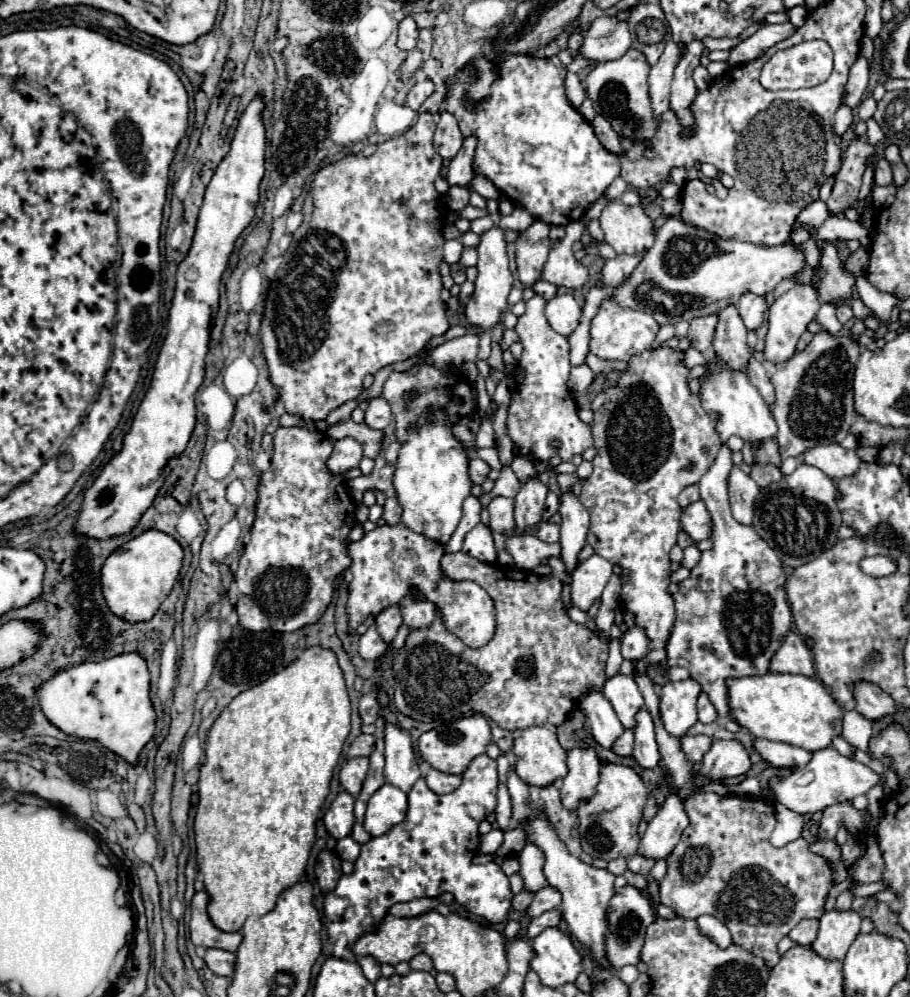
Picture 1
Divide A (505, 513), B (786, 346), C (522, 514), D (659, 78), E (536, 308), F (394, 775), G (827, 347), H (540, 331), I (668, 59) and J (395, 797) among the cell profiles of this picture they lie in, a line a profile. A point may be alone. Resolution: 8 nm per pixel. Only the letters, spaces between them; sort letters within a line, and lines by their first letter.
A
B
C
D I
E H
F
G
J

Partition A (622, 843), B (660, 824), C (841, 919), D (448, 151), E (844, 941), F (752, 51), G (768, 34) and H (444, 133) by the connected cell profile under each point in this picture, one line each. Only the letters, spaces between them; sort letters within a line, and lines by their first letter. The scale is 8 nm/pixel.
A
B
C E
D H
F G

